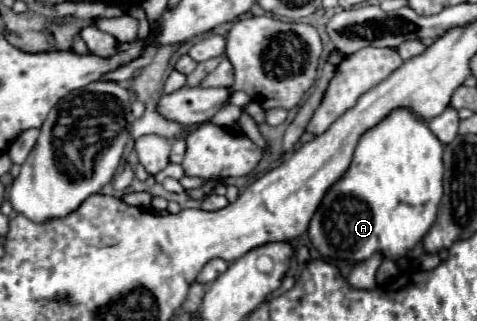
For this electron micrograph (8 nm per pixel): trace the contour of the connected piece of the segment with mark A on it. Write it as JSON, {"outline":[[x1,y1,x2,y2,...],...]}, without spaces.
{"outline":[[393,110,385,120,381,120,375,128,361,136,349,170,339,182,335,182,329,188,321,202,321,208,317,208,315,216,311,218,309,240,325,260,333,262,343,258,351,262,363,262,375,252,381,252,385,258,391,258,393,262,401,262,405,260,407,252,417,242,421,242,421,238,435,222,437,208,443,196,441,180,443,144,439,142,439,138,429,130,425,122,413,118,409,110]]}

